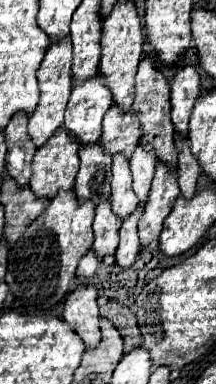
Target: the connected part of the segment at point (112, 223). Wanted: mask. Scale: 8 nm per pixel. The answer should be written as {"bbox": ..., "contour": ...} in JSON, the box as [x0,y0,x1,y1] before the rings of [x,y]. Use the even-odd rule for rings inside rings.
{"bbox":[93,199,121,257],"contour":[[[105,199],[105,203],[97,205],[95,221],[93,221],[93,233],[95,233],[93,251],[99,257],[107,257],[115,253],[119,245],[119,227],[121,227],[121,219],[113,215],[111,199]]]}

